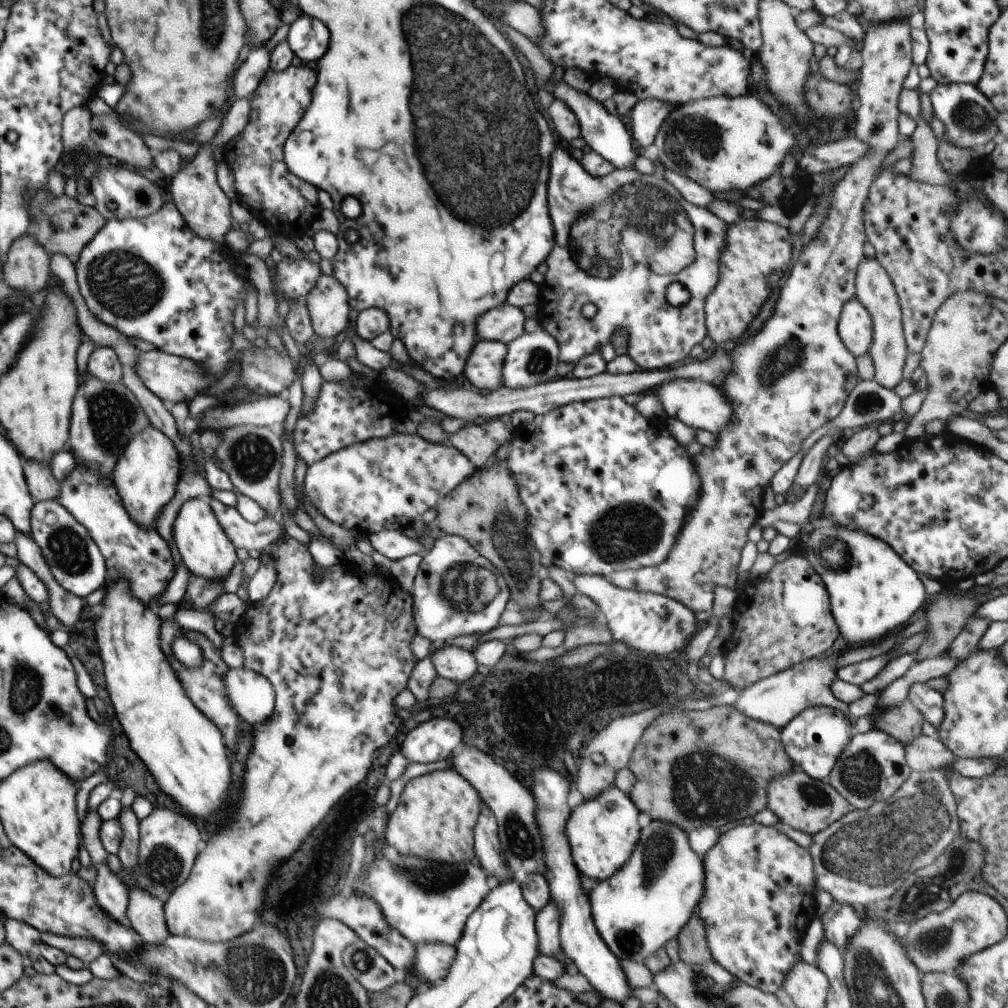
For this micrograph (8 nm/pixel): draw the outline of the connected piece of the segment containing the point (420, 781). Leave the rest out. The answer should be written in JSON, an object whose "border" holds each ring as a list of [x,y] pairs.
{"border":[[[450,767],[412,778],[404,786],[396,810],[389,816],[385,838],[400,855],[440,864],[475,861],[474,828],[482,803],[470,782]]]}

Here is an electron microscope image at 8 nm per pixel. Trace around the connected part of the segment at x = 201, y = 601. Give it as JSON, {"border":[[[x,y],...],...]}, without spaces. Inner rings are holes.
{"border":[[[191,574],[183,600],[186,600],[190,609],[204,611],[205,607],[212,607],[212,604],[227,591],[226,579],[223,582],[214,582],[214,580],[206,580],[204,577]]]}

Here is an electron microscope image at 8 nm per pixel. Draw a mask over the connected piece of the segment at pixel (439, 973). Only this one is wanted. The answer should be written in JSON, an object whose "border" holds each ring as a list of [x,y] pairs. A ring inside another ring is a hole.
{"border":[[[420,943],[415,945],[416,958],[412,970],[402,978],[414,992],[423,987],[422,982],[434,984],[448,976],[448,970],[456,956],[455,945],[444,943]]]}

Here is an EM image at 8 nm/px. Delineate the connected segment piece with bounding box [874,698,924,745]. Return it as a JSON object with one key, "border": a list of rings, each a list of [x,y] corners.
{"border":[[[909,698],[901,704],[901,710],[893,709],[874,716],[874,729],[885,728],[890,736],[894,736],[904,745],[910,744],[912,738],[916,738],[922,724],[924,717]]]}

